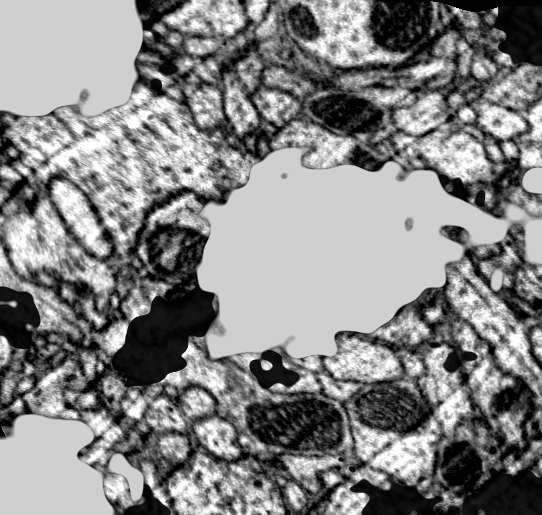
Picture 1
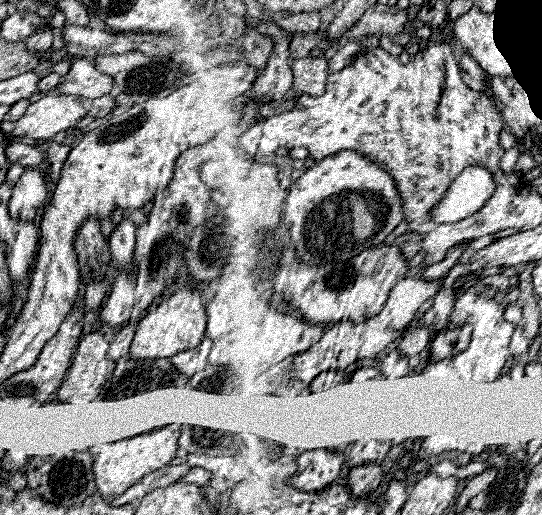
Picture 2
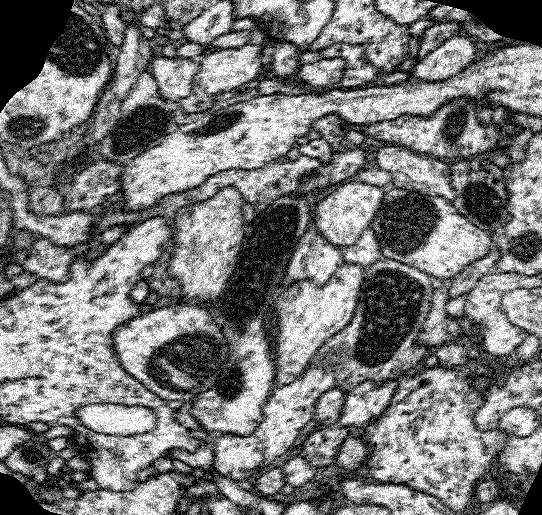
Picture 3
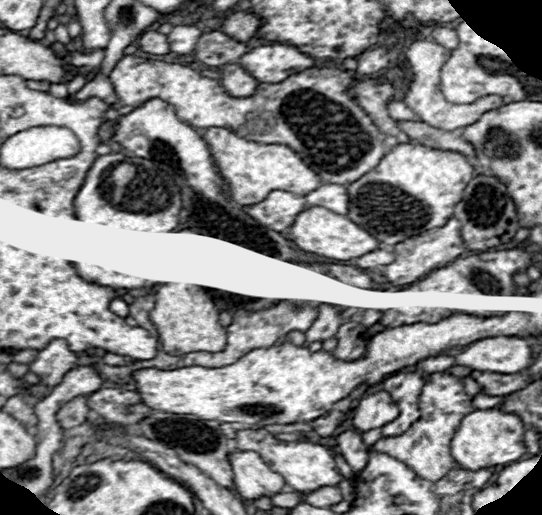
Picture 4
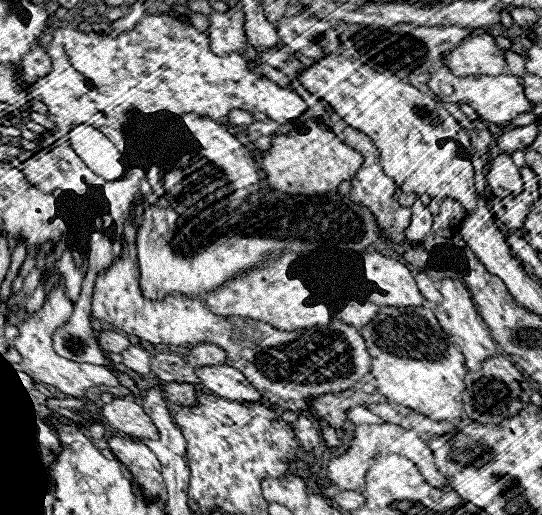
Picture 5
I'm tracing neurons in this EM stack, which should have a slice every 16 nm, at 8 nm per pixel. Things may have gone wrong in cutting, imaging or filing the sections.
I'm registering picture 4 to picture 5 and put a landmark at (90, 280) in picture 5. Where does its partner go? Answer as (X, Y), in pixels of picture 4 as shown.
(106, 70)

